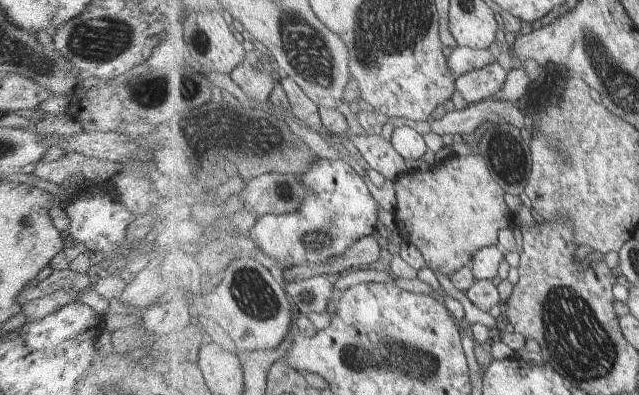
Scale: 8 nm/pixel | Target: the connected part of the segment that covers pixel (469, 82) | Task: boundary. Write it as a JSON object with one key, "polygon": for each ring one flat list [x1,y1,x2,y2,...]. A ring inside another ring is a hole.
{"polygon":[[495,61,481,69,466,73,455,80,455,89,461,94,467,105,482,100,473,99,473,95,481,95,481,97,487,97,489,100,489,97,495,97,501,93,509,74,509,71,505,71]]}

